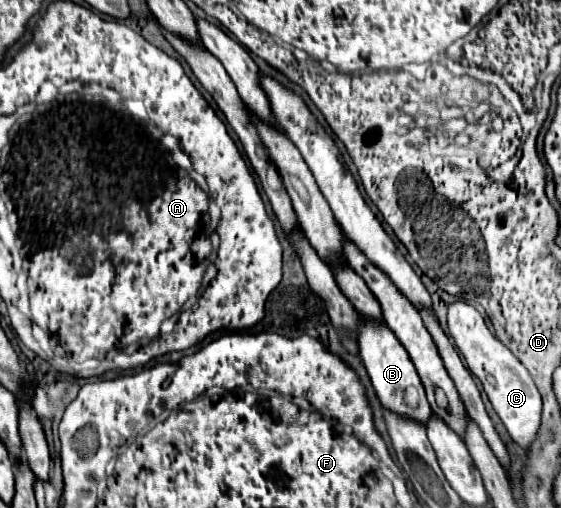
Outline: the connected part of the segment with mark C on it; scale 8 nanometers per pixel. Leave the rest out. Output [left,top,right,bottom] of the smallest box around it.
[447,299,541,447]

